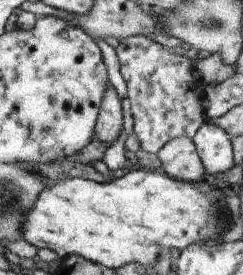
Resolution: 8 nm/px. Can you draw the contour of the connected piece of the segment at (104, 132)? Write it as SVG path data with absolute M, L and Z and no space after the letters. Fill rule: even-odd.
M109 83L105 84L105 92L101 96L101 106L97 112L94 135L99 142L112 146L121 131L121 106L119 96L111 88Z

